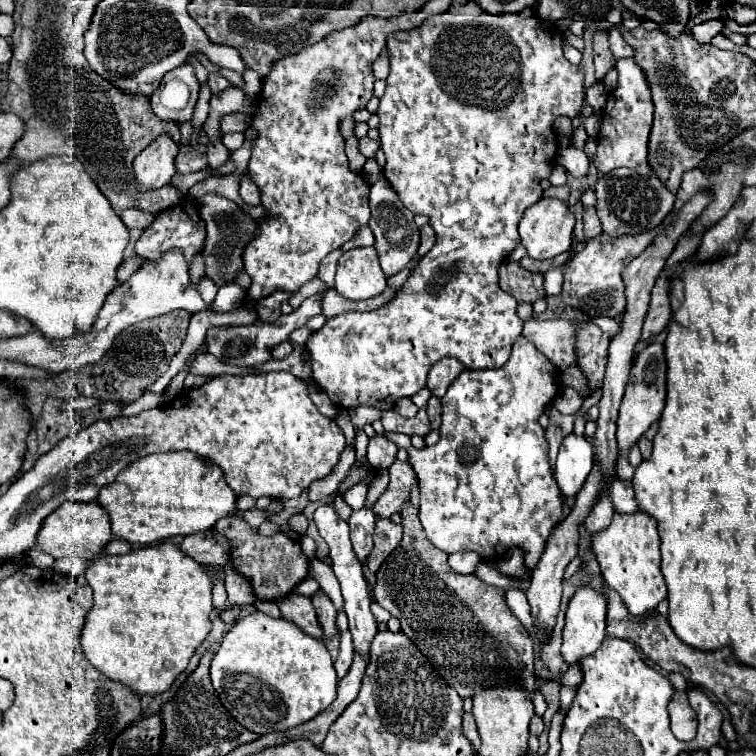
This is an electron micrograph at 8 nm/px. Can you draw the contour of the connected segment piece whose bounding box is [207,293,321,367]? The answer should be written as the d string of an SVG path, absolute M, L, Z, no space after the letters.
M321 293L311 295L309 299L305 299L299 309L291 311L289 315L281 315L275 323L261 323L255 321L249 327L213 327L207 331L207 345L209 345L209 353L215 355L219 361L223 363L231 363L231 365L261 365L265 361L271 359L271 349L283 341L289 339L289 335L299 327L305 325L311 317L321 313Z

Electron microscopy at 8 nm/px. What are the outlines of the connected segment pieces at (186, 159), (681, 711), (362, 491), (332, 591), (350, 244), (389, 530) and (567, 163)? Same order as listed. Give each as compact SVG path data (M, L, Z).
M181 145L179 147L179 159L175 159L175 167L177 167L177 173L181 173L181 175L201 171L207 167L207 155L205 153L201 155L199 151Z
M671 673L667 679L675 687L675 695L669 701L671 731L677 739L691 741L697 733L697 719L695 719L695 711L689 707L689 701L685 699L685 689L689 689L689 683L681 673Z
M359 483L359 485L351 487L349 491L345 491L345 493L343 493L343 499L345 499L345 503L347 503L353 511L357 511L357 509L361 509L361 507L363 507L365 495L367 495L367 487Z
M313 559L313 561L311 561L309 575L319 583L321 589L327 591L327 595L329 595L331 601L333 601L333 605L335 605L337 609L343 609L343 595L341 595L341 589L339 589L337 577L333 575L331 567L325 565L325 563L319 563L317 559Z
M363 225L357 233L355 233L355 237L351 239L351 241L347 241L343 247L341 247L341 251L347 251L347 249L353 249L353 247L368 247L374 245L374 235L369 231L368 225Z
M377 519L373 541L375 541L375 547L367 559L367 567L371 573L377 573L377 569L385 561L385 557L399 545L401 525L395 525L389 519Z
M569 145L565 149L561 149L557 153L557 161L559 165L563 165L573 177L587 177L587 169L589 169L589 159L585 155L583 149Z

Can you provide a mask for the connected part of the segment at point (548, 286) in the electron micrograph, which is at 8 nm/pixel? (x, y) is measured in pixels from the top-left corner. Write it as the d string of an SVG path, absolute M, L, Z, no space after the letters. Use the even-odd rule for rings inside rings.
M563 267L551 269L545 275L545 293L547 295L559 295L561 293L561 277L563 277Z

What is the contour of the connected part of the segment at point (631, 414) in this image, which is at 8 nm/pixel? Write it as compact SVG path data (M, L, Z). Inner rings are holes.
M661 343L647 345L635 359L629 381L625 385L625 395L619 407L619 419L617 419L617 445L619 445L619 457L617 457L617 477L619 479L633 479L635 469L629 465L627 455L631 447L639 441L639 437L649 429L651 423L655 423L661 417L661 411L665 407L665 381L667 381L667 363L663 355Z

